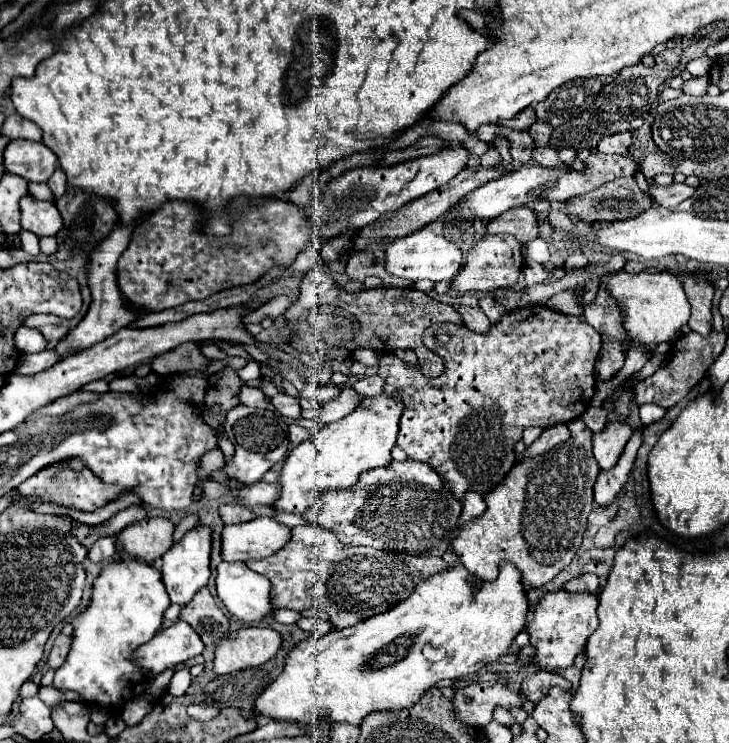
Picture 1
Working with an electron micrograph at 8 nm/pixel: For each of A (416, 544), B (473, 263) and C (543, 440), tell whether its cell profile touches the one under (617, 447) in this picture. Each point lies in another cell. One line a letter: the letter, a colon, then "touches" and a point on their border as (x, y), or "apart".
A: apart
B: apart
C: apart

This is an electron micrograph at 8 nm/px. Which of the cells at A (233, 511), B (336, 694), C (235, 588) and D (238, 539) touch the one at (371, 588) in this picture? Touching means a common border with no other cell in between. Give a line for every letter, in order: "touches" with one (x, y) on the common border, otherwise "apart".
A: apart
B: touches (395, 604)
C: touches (266, 578)
D: touches (275, 552)

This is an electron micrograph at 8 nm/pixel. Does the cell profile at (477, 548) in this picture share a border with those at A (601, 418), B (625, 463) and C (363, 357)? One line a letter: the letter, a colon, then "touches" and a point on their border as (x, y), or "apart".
A: touches (586, 425)
B: touches (593, 488)
C: apart

